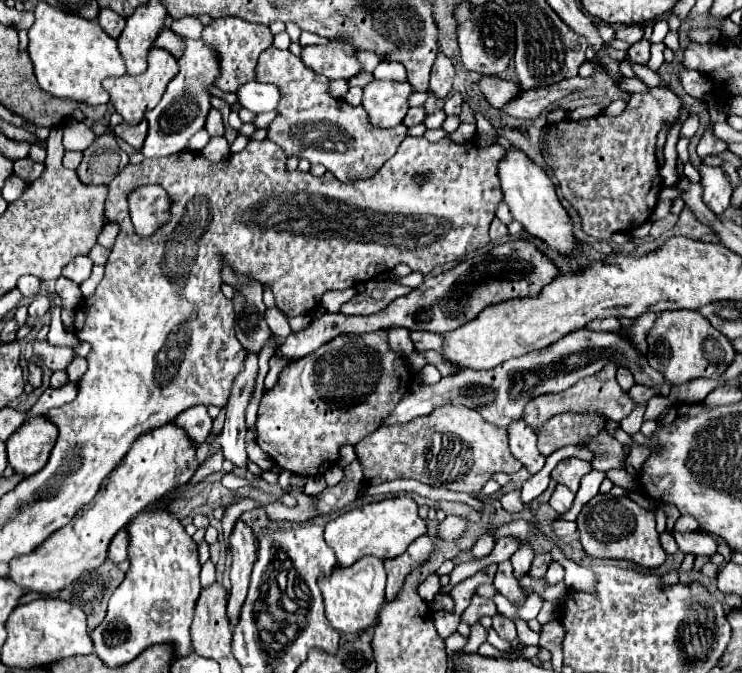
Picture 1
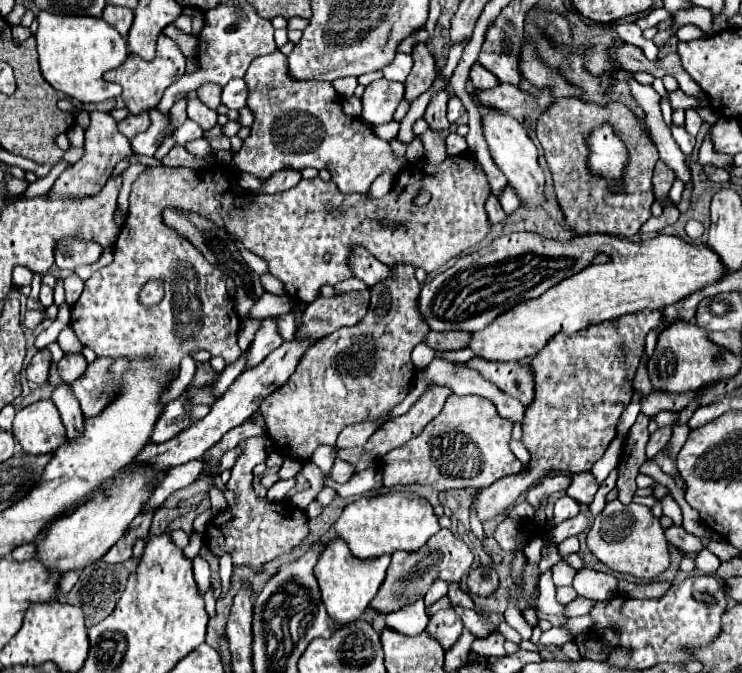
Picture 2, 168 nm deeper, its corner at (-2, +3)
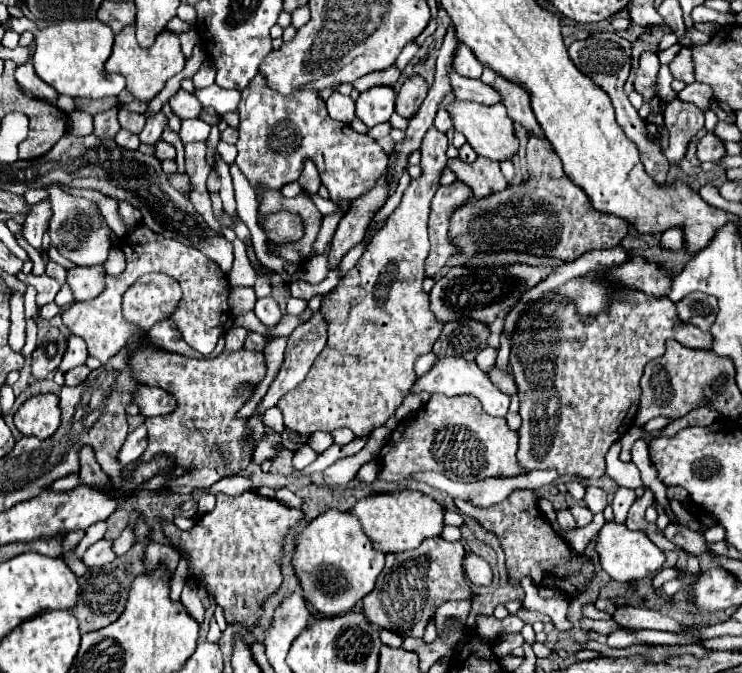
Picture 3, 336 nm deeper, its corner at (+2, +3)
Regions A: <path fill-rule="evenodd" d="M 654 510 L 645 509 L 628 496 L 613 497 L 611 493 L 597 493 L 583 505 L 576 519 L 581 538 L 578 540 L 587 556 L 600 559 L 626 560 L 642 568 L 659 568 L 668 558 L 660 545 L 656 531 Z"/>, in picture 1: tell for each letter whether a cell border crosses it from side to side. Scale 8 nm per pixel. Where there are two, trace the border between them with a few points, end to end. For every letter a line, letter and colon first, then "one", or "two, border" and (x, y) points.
A: one

